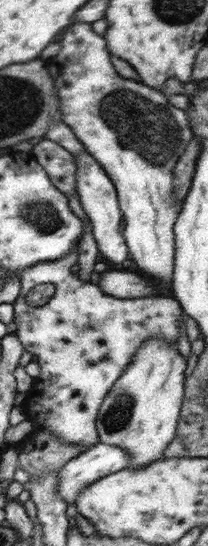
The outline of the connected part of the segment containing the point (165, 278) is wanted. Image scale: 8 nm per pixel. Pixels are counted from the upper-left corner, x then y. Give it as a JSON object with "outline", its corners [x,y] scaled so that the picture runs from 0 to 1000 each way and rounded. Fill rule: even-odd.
{"outline":[[[365,40],[346,51],[308,55],[308,70],[288,70],[288,95],[212,114],[264,143],[303,211],[298,223],[351,238],[418,280],[495,304],[548,335],[572,385],[596,396],[591,430],[625,473],[760,524],[808,531],[827,520],[837,495],[837,408],[865,394],[875,377],[870,370],[837,363],[827,315],[923,256],[909,211],[817,190],[808,174],[774,172],[760,163],[692,158],[678,150],[591,143],[567,136],[534,115],[510,73],[481,70],[481,62],[462,62],[462,55],[442,55],[433,44]]]}

